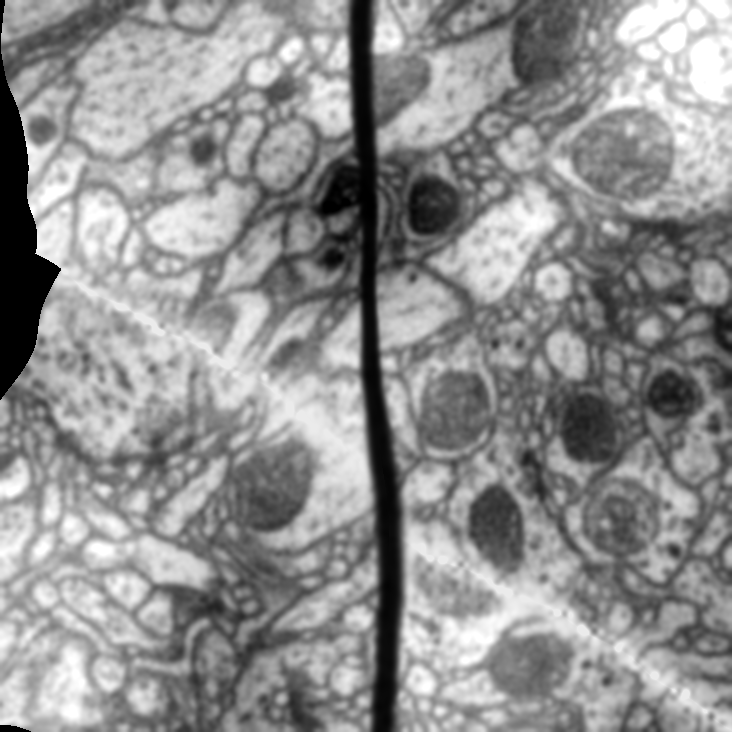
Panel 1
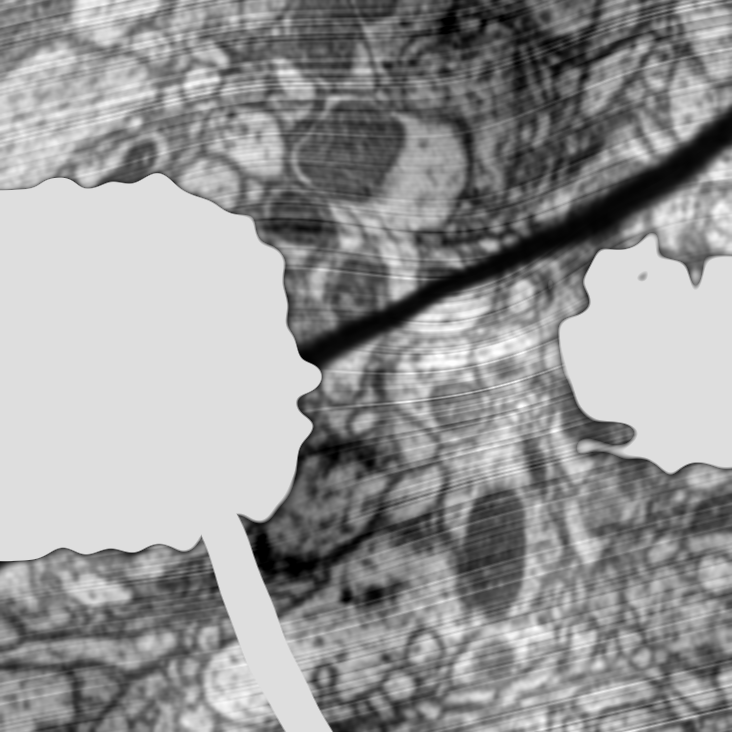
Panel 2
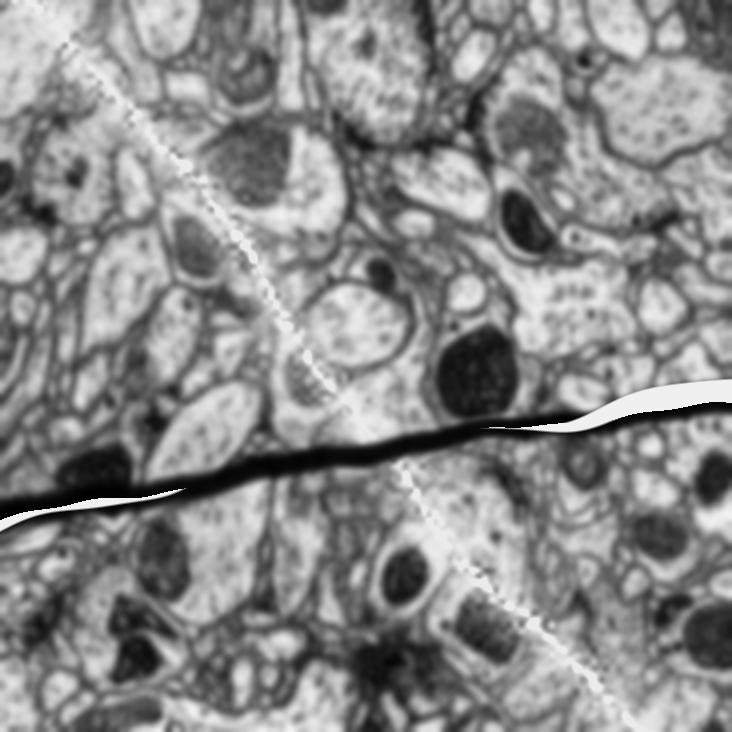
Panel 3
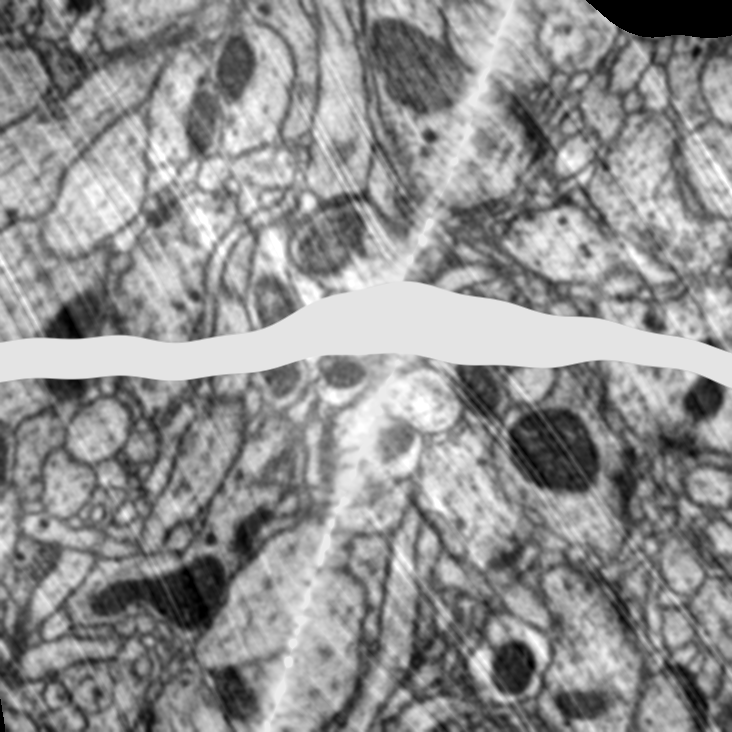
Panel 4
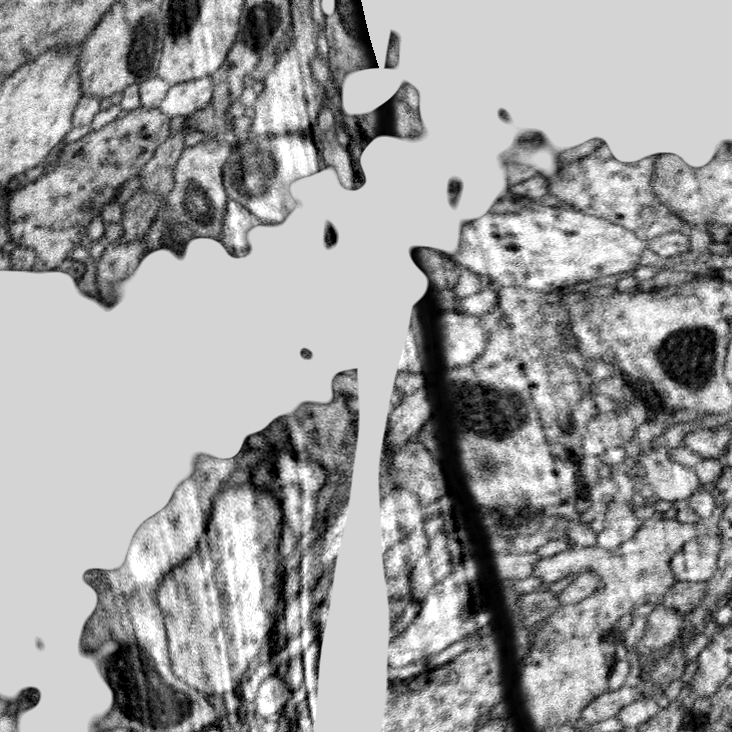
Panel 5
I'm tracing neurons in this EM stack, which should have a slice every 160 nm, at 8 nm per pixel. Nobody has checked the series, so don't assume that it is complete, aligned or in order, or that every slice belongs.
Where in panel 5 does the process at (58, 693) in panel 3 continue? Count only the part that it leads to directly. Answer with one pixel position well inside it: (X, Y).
(7, 729)

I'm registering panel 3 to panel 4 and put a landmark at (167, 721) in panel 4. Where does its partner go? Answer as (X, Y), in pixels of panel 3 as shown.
(93, 604)

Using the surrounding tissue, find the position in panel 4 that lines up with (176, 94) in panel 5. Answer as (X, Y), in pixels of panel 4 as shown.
(237, 172)

